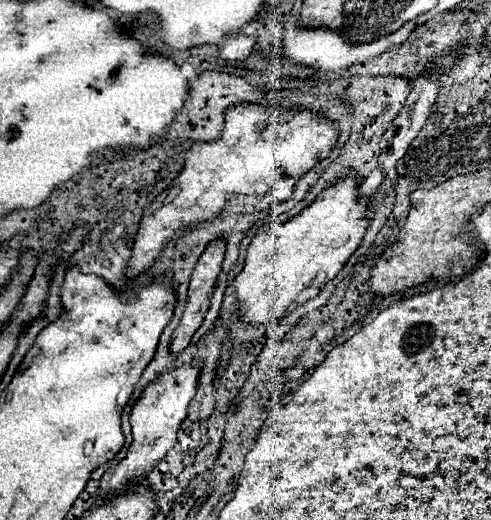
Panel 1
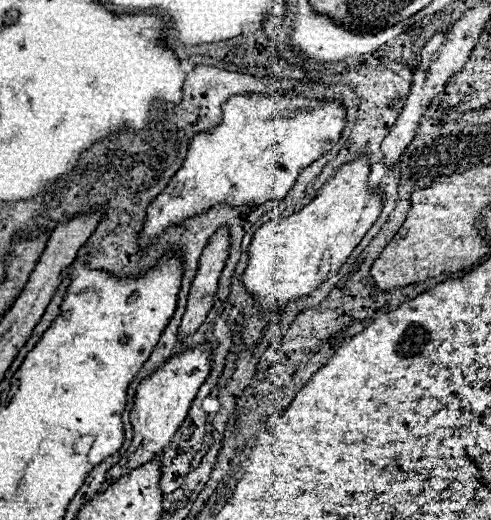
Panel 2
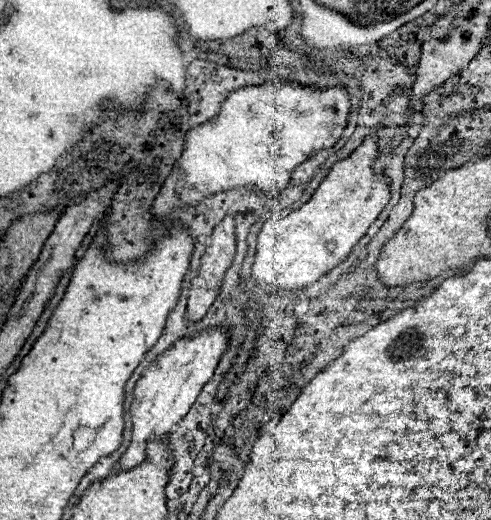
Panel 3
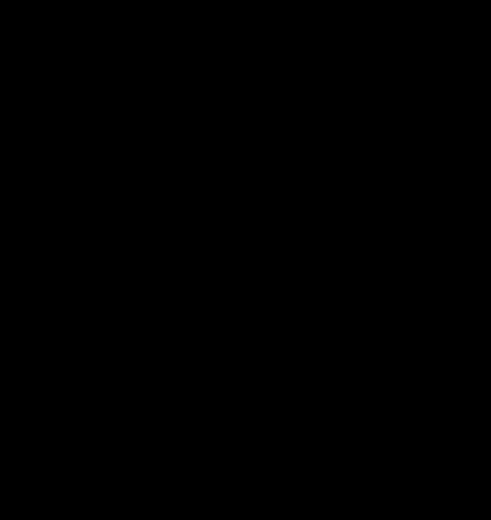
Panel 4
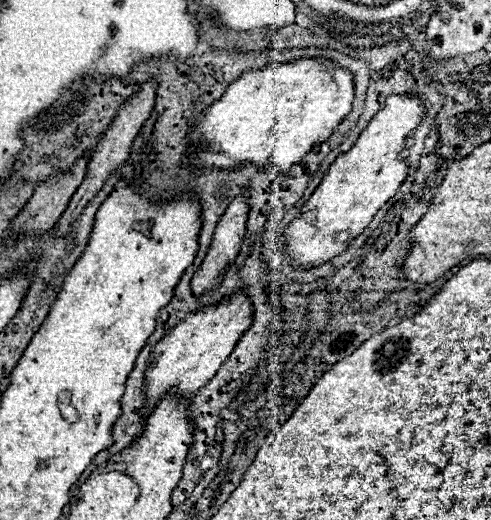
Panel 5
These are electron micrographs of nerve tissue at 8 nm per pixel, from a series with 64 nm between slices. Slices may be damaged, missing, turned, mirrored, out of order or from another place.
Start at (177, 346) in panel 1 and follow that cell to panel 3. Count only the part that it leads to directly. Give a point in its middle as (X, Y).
(218, 260)

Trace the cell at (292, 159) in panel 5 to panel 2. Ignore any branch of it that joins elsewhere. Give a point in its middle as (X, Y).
(254, 156)

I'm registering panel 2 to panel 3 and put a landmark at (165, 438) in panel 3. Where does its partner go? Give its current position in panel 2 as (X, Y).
(165, 438)

